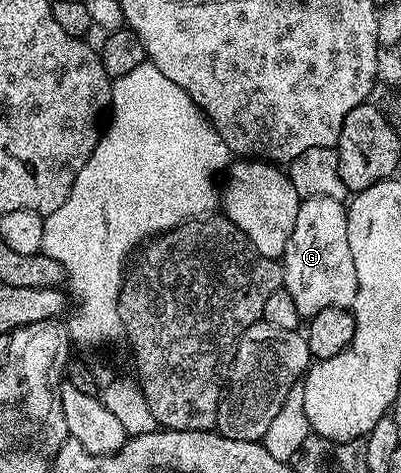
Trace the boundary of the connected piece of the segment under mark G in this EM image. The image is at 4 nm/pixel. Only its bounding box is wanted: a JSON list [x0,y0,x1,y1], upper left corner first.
[284,197,357,318]

